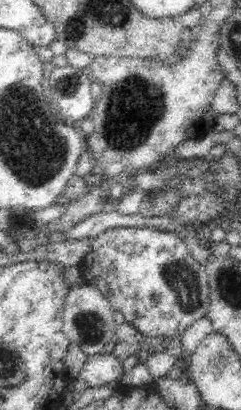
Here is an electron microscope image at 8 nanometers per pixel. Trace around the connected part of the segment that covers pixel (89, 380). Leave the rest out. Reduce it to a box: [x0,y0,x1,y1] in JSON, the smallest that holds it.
[80,353,123,388]

